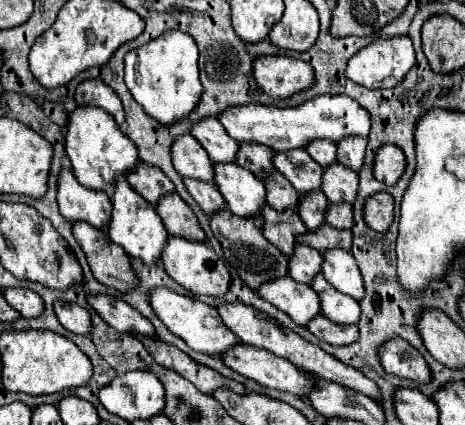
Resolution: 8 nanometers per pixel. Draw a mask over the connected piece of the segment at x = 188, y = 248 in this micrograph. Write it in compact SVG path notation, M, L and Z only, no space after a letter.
M170 234L160 258L162 258L164 270L170 274L170 278L176 280L182 288L186 288L192 294L222 296L230 286L230 272L228 272L224 260L204 242L192 242L192 240Z

